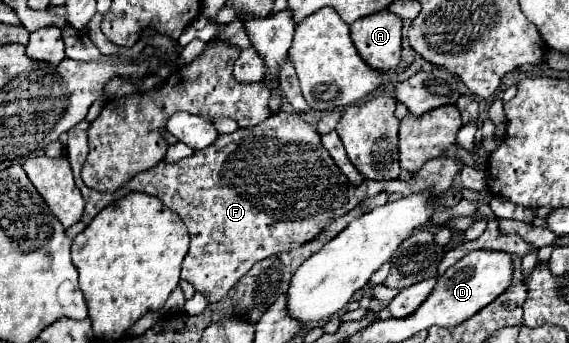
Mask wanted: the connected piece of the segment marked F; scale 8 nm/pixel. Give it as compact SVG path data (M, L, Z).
M281 111L255 127L239 129L231 135L219 135L213 147L207 147L205 151L195 151L195 155L189 159L183 159L177 163L161 161L157 167L135 175L125 187L121 187L115 193L99 193L95 189L89 189L81 179L81 167L85 163L85 151L87 151L87 129L89 129L89 121L85 119L69 131L69 141L67 141L67 159L73 167L75 183L81 189L85 199L85 211L81 221L87 225L101 209L105 209L113 201L119 201L127 193L147 193L161 199L161 203L167 209L175 211L183 219L191 235L191 247L187 257L183 259L181 279L189 281L195 287L195 291L207 297L209 303L221 301L227 295L227 291L255 263L275 253L297 249L303 243L315 239L333 219L355 209L363 199L373 197L377 193L401 193L405 197L417 191L429 191L429 187L433 187L433 195L441 195L443 191L449 189L449 185L453 183L453 177L463 169L463 163L459 159L439 157L425 163L425 167L421 167L421 171L417 171L409 181L399 181L399 179L363 181L359 187L353 187L349 179L345 179L341 169L333 163L325 147L321 145L319 133L307 121L303 121L301 115L291 111Z

